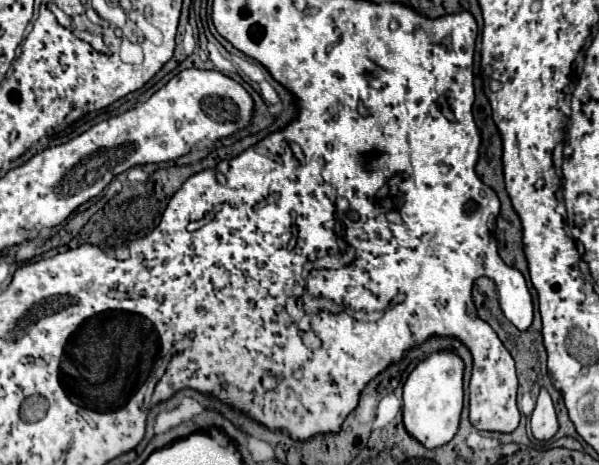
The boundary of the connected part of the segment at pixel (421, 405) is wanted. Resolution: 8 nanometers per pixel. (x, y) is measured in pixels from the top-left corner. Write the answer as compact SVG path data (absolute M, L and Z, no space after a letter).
M436 352L410 372L404 384L402 420L406 432L410 432L410 436L414 436L424 448L440 448L454 438L464 402L462 376L464 362L454 352Z

